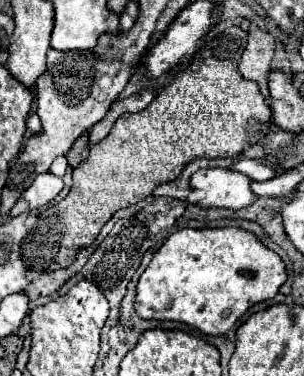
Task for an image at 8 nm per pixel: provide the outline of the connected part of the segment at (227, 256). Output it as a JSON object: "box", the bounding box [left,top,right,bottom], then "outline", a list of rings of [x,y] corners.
{"box":[134,227,286,335],"outline":[[[238,227],[180,229],[164,241],[164,245],[152,255],[146,271],[140,275],[136,285],[134,311],[142,319],[180,321],[206,335],[224,335],[252,305],[272,299],[284,281],[286,267],[282,259],[264,247],[254,233]]]}

